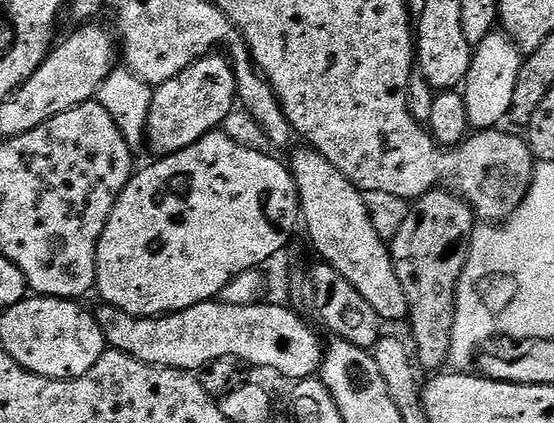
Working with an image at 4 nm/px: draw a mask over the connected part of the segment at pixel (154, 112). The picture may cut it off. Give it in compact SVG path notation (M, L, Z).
M213 53L194 61L194 65L182 69L182 73L178 73L178 77L170 77L170 81L159 84L153 90L150 117L148 118L149 138L146 145L147 150L152 150L153 156L163 157L173 155L190 145L194 145L202 137L209 135L211 131L225 126L223 123L227 121L228 114L231 113L232 106L235 103L237 106L238 88L232 62L228 60L227 55Z

